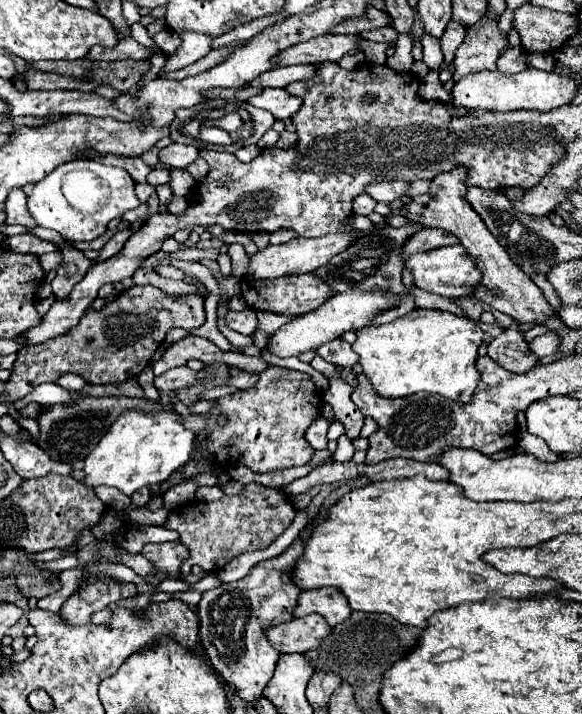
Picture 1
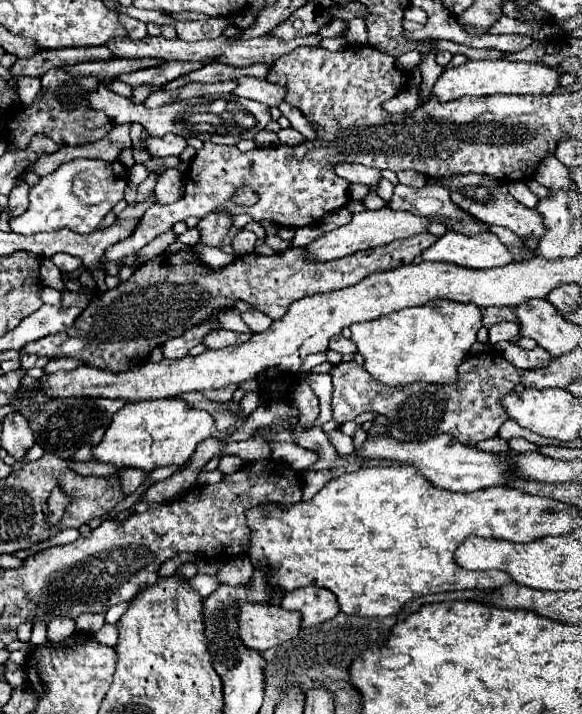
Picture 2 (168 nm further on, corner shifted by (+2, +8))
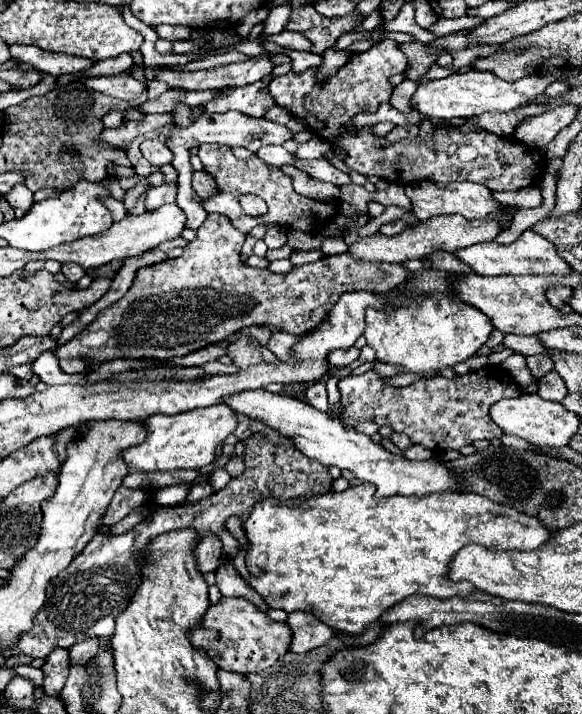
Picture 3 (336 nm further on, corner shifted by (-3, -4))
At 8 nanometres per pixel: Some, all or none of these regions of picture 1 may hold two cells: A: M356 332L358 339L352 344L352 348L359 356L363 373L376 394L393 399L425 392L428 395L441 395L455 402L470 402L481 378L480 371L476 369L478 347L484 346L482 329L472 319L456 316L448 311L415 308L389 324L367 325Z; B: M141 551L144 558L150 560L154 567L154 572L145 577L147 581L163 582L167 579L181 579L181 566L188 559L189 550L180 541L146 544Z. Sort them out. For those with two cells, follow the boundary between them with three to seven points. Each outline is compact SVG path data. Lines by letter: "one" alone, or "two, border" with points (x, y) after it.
A: one
B: one

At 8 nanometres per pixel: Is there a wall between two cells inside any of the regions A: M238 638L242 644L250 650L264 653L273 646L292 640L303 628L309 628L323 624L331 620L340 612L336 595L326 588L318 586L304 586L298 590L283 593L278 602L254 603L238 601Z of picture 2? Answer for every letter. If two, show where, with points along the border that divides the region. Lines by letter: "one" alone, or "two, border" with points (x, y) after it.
A: two, border (278, 602), (279, 605), (296, 611), (301, 616), (301, 628)

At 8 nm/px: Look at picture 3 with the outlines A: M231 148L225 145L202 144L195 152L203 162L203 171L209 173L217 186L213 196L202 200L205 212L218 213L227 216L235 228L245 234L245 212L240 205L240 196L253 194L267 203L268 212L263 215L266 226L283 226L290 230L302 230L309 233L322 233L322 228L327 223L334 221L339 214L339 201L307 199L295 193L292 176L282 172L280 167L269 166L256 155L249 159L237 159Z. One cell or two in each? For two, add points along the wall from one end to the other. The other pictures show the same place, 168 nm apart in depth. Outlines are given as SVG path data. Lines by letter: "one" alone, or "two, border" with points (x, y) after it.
A: one

